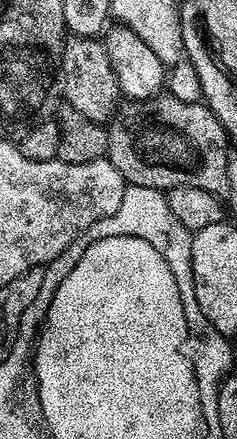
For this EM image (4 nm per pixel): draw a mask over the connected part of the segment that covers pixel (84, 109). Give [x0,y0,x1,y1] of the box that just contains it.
[60,37,122,124]

